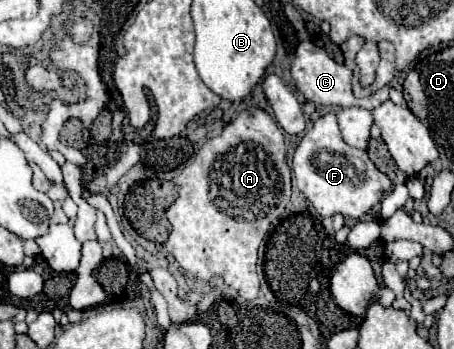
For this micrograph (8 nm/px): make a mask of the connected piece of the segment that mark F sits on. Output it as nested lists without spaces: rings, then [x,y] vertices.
[[[334,113],[320,117],[306,131],[292,157],[292,173],[296,179],[296,187],[308,197],[308,201],[324,219],[338,213],[344,217],[360,219],[374,205],[378,205],[384,193],[392,187],[388,175],[376,169],[366,151],[354,149],[344,143]]]

